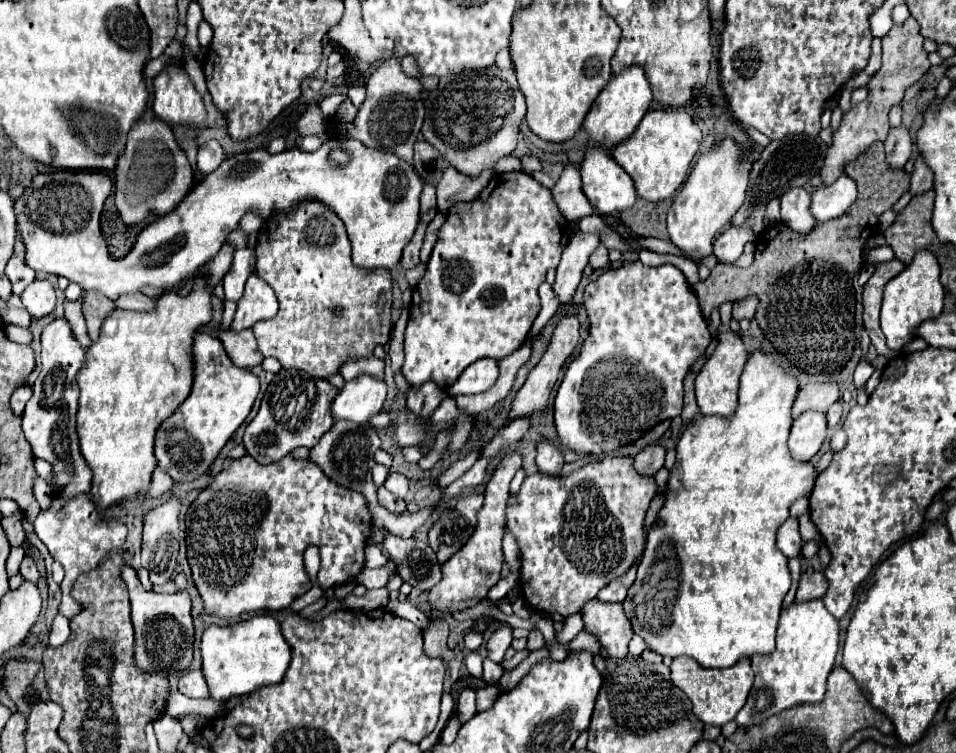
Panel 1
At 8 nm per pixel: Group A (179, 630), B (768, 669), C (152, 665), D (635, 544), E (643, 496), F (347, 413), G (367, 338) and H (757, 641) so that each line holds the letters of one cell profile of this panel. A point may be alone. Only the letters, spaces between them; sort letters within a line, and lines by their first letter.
A C
B
D E
F
G
H

